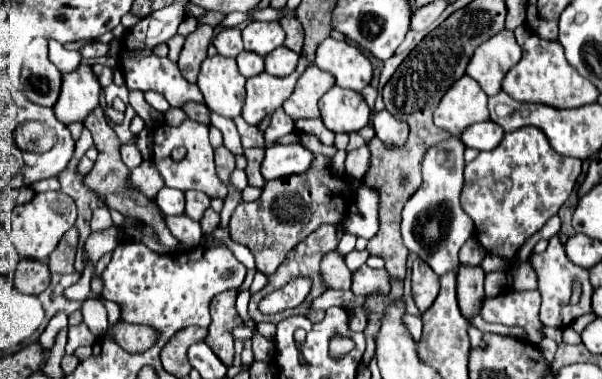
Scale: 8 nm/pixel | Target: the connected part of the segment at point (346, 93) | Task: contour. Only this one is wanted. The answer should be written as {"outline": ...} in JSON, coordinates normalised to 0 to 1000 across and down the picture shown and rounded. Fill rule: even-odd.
{"outline":[[[561,224],[532,261],[532,293],[538,330],[555,351],[598,346],[615,325],[615,282],[605,256]]]}

